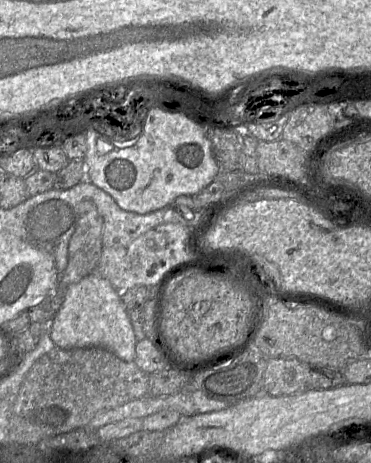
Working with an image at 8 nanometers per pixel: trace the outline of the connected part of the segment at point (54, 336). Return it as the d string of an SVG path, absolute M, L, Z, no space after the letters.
M95 270L79 282L65 286L64 300L52 317L50 337L61 349L105 348L125 362L134 361L136 356L137 341L120 293Z

